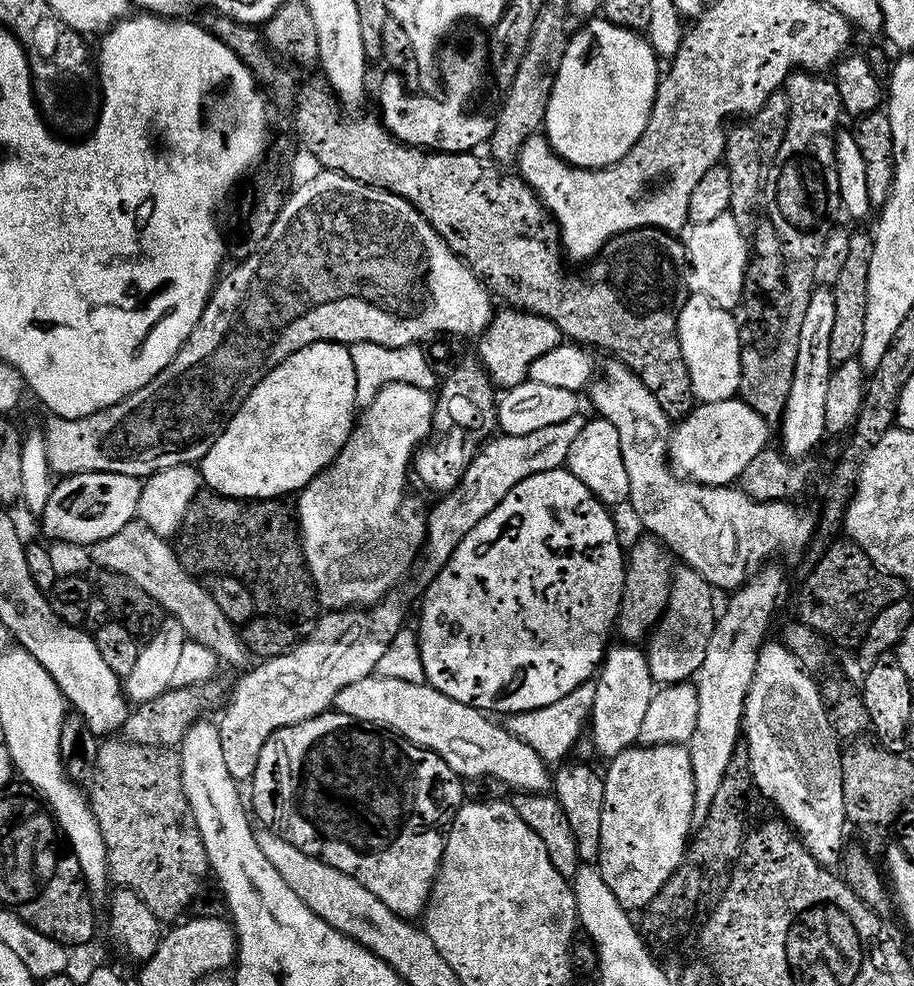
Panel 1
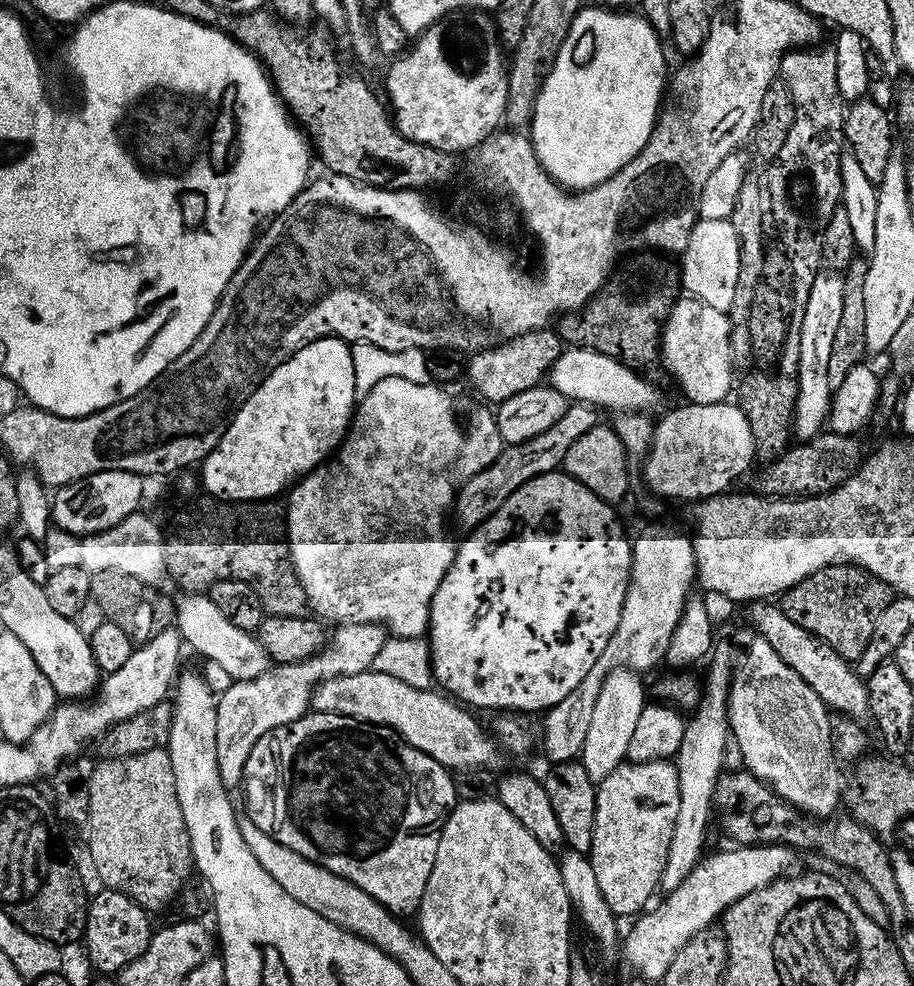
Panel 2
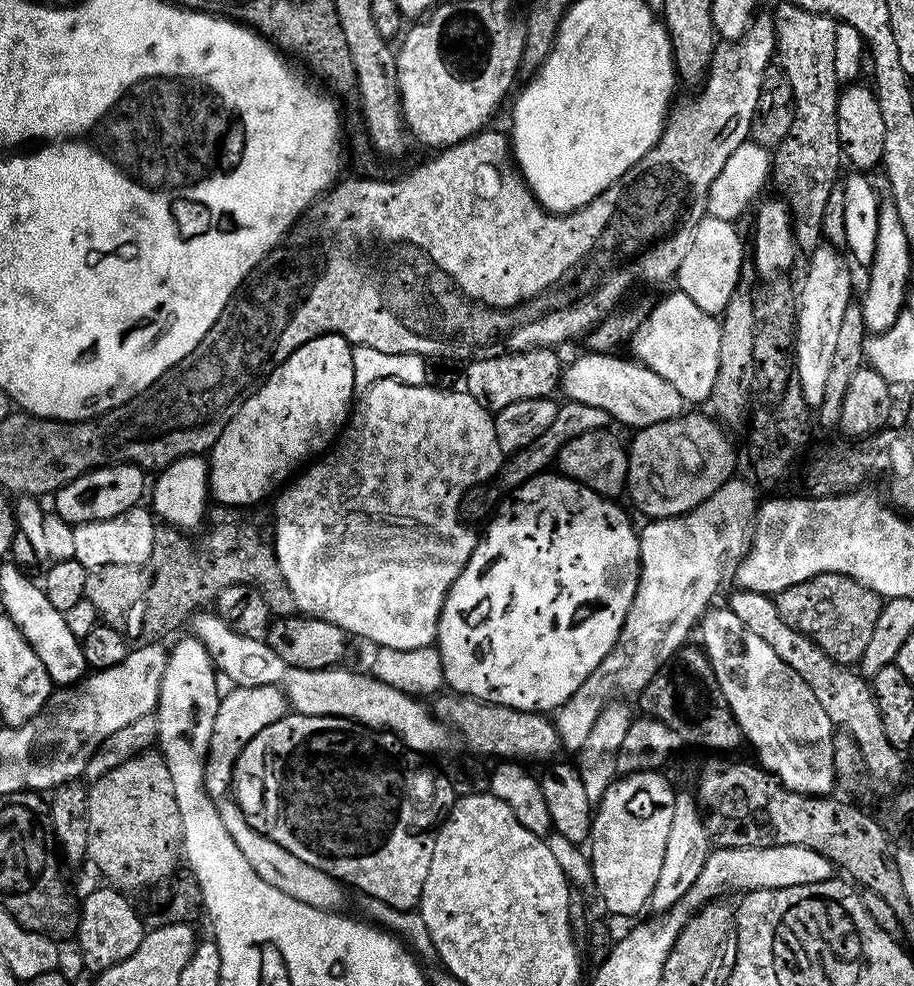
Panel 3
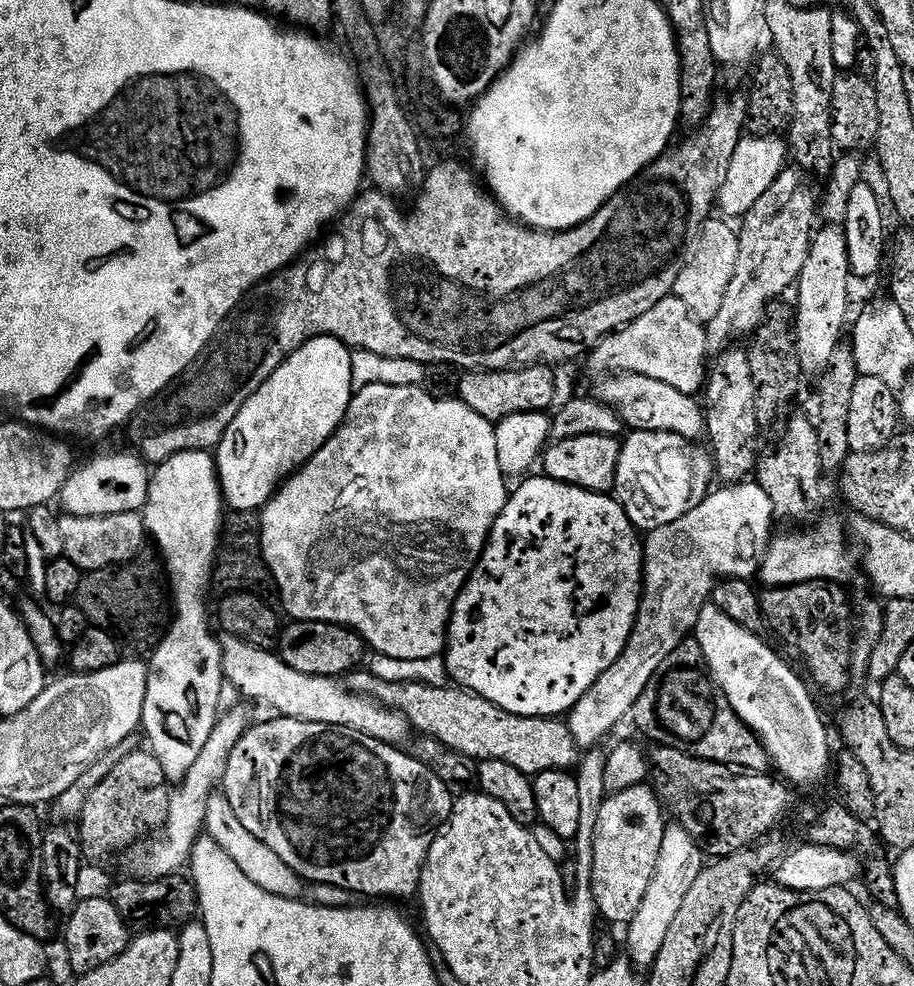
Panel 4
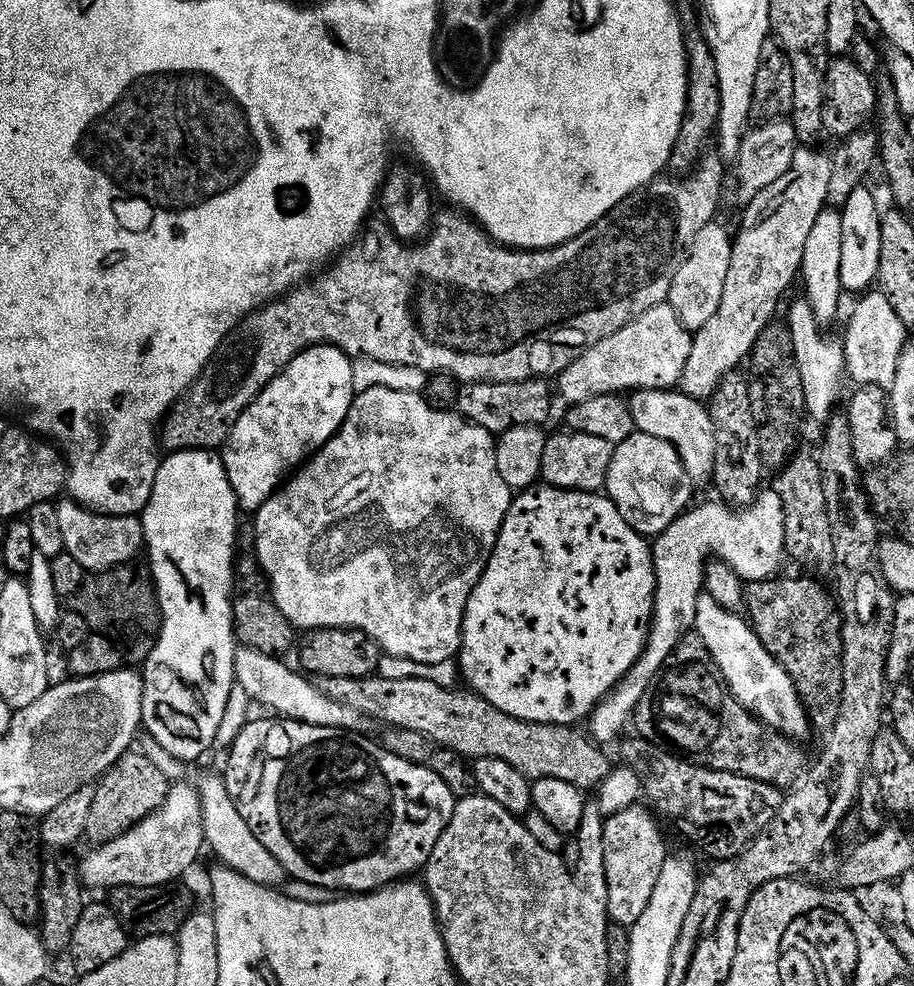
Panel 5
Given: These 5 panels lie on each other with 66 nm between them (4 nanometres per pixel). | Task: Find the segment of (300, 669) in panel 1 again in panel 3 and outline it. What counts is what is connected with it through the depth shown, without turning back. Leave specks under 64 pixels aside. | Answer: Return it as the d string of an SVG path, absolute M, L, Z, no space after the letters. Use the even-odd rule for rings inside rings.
M239 688L223 697L219 715L215 718L214 734L211 735L211 750L208 765L204 770L204 785L208 795L215 800L225 799L235 783L235 768L246 746L270 726L289 715L288 697L278 688Z

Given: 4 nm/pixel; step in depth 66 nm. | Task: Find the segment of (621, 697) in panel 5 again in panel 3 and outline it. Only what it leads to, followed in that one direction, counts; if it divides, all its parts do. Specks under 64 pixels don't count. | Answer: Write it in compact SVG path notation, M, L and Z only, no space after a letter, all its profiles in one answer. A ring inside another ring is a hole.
M733 478L723 485L702 507L674 519L651 521L640 532L640 582L634 606L627 618L619 642L602 662L602 666L585 682L580 693L555 713L554 723L565 753L579 754L598 722L609 707L612 695L618 691L622 698L643 695L650 682L668 665L688 643L692 630L701 623L711 609L711 602L724 583L735 577L737 567L752 550L756 534L756 518L759 515L760 498L755 488L744 480Z

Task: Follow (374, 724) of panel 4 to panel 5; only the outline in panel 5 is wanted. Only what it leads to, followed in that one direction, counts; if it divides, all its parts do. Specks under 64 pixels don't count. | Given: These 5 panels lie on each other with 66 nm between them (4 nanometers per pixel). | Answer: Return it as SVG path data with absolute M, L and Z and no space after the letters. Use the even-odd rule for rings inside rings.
M237 647L234 661L234 680L248 696L253 696L260 704L273 708L273 713L290 720L301 720L303 724L313 724L323 728L352 730L358 721L358 714L350 706L342 706L342 702L334 702L311 679L298 676L284 665L283 659L267 656L258 650Z

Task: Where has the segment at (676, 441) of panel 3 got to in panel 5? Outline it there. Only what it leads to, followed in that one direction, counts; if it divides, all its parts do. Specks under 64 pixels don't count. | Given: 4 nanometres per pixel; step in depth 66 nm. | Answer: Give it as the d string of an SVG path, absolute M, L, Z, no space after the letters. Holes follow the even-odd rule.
M633 431L632 435L627 436L621 444L613 447L608 471L604 473L602 488L608 499L614 502L614 506L620 511L622 518L626 518L628 525L635 532L652 538L666 530L682 515L682 510L689 507L688 492L686 489L680 488L680 479L683 481L685 476L684 464L680 461L680 456L673 444L662 438L654 438L645 432Z

